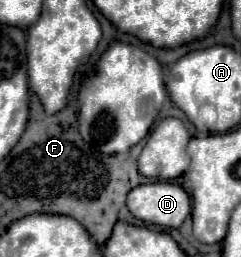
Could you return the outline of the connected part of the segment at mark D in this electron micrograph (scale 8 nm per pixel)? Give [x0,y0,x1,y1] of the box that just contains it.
[127,182,191,228]

